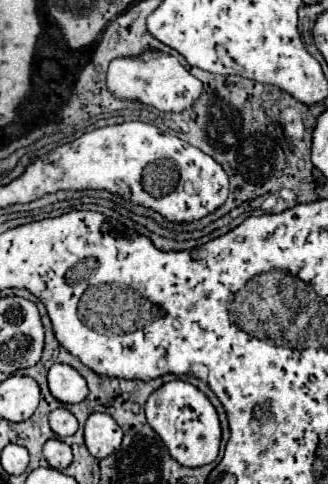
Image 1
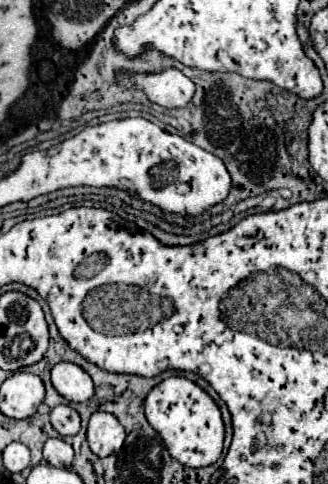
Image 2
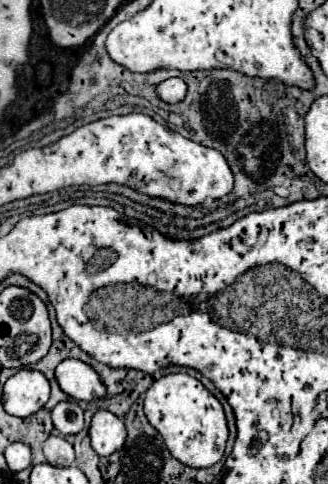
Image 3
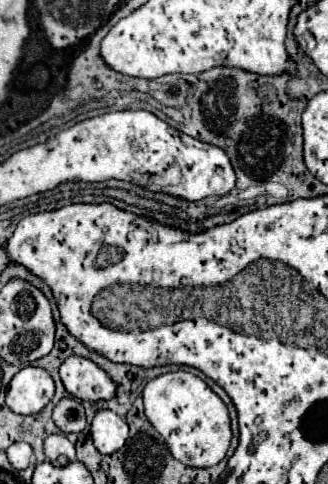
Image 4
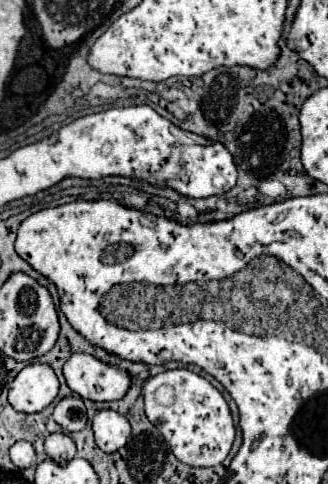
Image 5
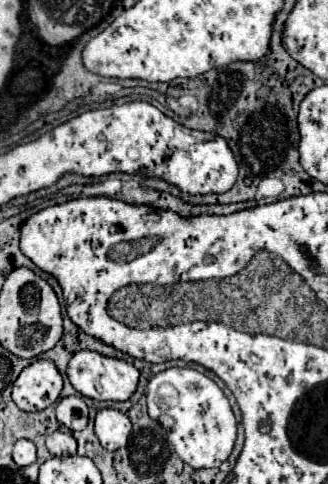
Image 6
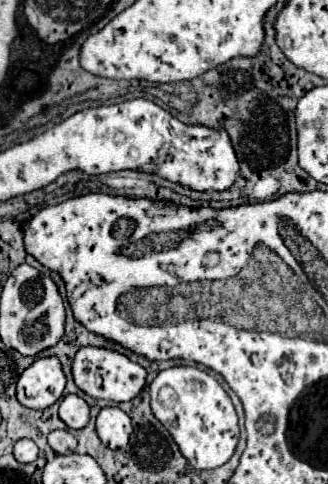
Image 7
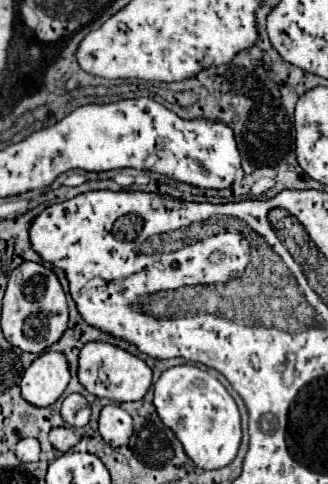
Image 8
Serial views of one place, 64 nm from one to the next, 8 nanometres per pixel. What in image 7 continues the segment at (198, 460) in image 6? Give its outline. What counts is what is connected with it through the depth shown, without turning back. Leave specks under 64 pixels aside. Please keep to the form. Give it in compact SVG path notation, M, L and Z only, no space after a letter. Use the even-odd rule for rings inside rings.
M174 366L156 376L150 384L150 398L154 416L170 430L192 468L218 468L230 460L240 438L238 416L230 396L216 378L196 366Z

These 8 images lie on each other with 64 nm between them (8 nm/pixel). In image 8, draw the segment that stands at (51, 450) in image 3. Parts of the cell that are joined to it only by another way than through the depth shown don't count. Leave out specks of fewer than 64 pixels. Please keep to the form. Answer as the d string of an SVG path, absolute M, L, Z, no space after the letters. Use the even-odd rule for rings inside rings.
M52 428L52 430L50 430L50 442L52 442L52 446L54 446L56 450L68 452L68 450L72 450L72 448L76 446L78 438L76 438L76 434L72 432L72 428Z

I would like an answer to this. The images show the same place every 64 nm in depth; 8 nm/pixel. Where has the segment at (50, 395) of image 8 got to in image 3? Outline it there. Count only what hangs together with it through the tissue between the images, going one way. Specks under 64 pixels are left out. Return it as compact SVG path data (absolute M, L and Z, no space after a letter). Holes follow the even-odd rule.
M18 370L4 384L4 410L12 416L28 418L36 414L50 398L48 378L40 370Z

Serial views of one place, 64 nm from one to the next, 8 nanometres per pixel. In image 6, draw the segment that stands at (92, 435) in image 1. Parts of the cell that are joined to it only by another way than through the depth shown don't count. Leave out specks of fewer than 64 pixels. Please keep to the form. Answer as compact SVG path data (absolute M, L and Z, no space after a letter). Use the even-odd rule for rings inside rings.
M104 408L96 414L94 430L96 430L96 436L98 436L100 444L106 450L114 452L114 450L128 444L132 424L130 424L130 420L124 412L114 410L114 408Z

